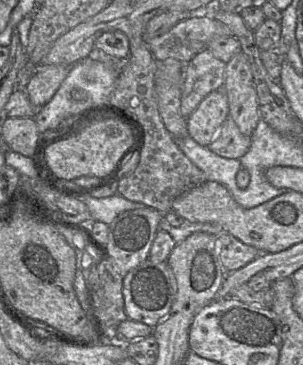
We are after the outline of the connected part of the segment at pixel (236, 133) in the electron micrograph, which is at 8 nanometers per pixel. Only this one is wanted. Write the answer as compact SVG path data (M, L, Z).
M231 117L220 127L208 148L218 156L239 159L251 145L251 136L244 135Z

